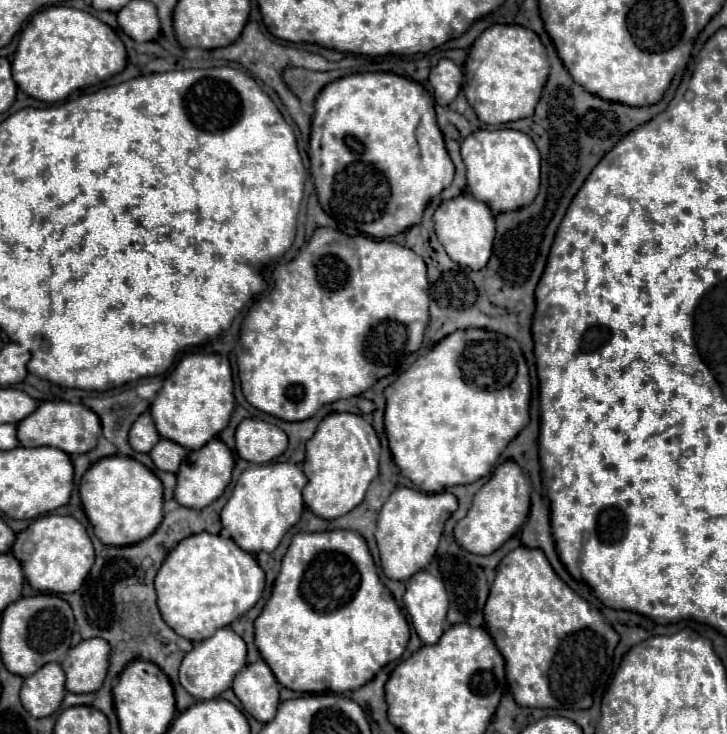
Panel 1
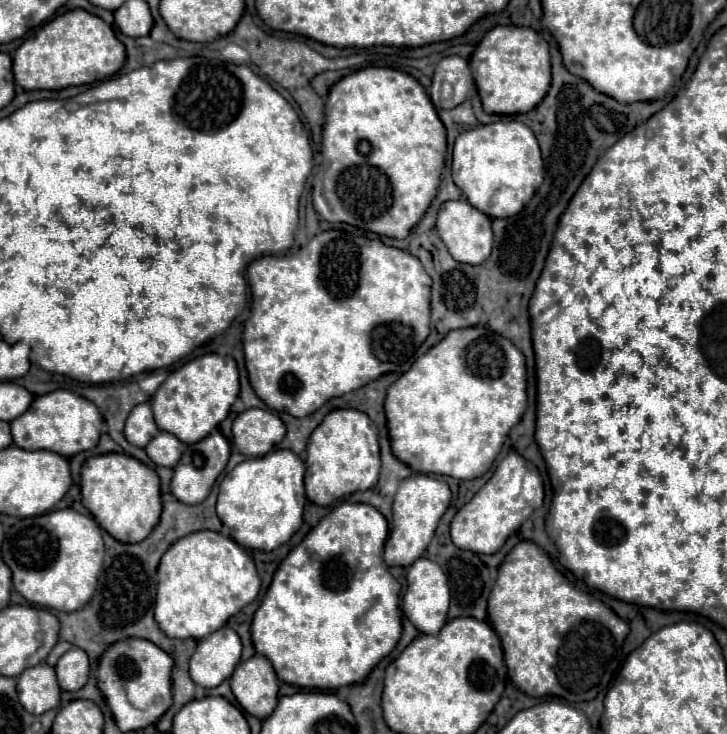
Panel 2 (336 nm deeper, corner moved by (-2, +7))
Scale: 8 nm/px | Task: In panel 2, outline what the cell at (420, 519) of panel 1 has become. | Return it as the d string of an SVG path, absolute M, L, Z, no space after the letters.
M425 474L409 476L399 484L395 500L393 500L393 530L385 544L385 562L389 566L411 566L413 560L425 554L435 534L437 522L449 508L449 500L451 500L449 486Z

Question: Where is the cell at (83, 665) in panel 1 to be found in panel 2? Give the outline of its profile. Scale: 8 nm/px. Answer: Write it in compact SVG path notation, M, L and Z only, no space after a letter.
M71 648L65 652L57 666L57 680L63 690L81 690L89 680L89 658L87 652L81 648Z

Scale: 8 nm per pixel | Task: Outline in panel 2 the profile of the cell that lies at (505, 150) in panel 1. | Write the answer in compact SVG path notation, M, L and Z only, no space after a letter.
M517 120L493 122L459 134L453 146L453 182L467 196L469 204L481 208L481 212L491 218L509 218L519 214L523 206L533 198L535 190L543 184L543 160L537 138L523 122Z

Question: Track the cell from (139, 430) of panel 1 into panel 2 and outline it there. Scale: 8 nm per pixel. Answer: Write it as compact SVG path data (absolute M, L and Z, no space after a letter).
M149 402L135 406L125 422L125 438L129 440L129 444L145 448L145 444L149 444L149 440L153 436L157 436L157 432L159 432L159 428L153 420Z

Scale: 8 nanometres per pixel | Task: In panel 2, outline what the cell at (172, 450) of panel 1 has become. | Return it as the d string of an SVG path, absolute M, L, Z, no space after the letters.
M159 432L145 448L145 452L149 454L149 458L157 464L157 466L167 466L173 468L177 464L177 460L181 458L181 452L185 450L185 444L179 442L173 434L169 432Z

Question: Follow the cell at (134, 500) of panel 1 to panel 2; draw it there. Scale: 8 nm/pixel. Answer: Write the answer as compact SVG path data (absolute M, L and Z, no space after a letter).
M127 454L91 456L81 470L81 502L115 540L143 542L161 516L159 476L153 468Z

